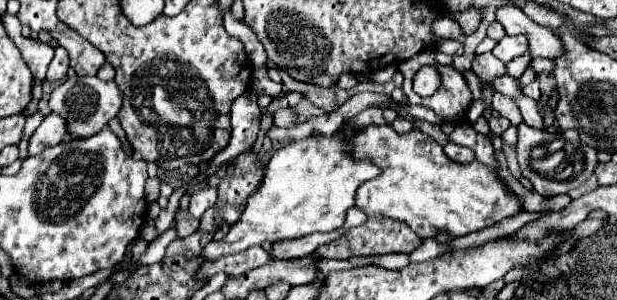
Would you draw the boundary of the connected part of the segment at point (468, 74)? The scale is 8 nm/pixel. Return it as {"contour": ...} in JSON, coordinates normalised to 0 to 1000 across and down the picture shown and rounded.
{"contour":[[[754,233],[750,253],[754,253],[754,267],[757,267],[757,280],[760,280],[763,307],[767,307],[767,327],[776,333],[780,327],[780,260],[767,233]]]}

